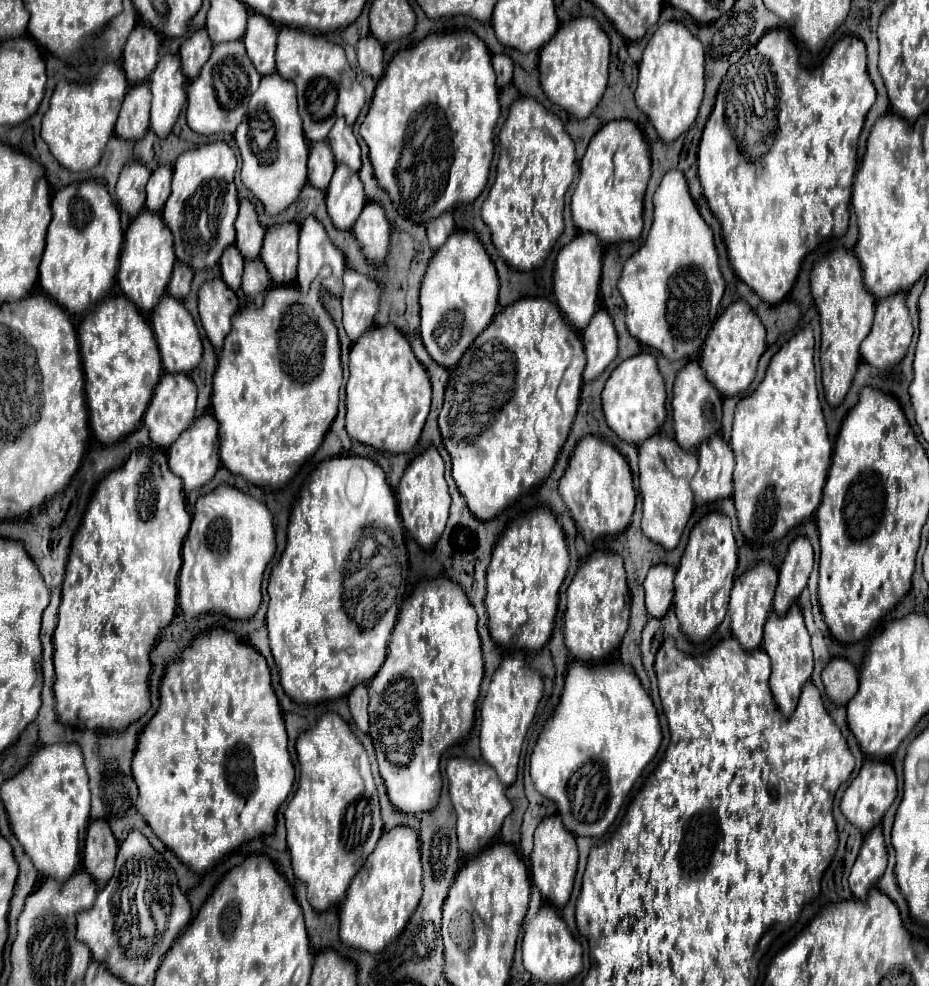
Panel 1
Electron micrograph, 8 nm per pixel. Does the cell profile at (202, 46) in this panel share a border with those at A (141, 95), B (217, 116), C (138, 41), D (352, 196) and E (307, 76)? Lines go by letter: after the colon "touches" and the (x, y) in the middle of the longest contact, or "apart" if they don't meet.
A: apart
B: touches (203, 64)
C: apart
D: apart
E: apart

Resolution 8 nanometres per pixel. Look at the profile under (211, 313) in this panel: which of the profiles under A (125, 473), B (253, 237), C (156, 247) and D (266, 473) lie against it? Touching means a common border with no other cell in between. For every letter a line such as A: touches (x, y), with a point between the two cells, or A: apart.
A: apart
B: apart
C: apart
D: touches (231, 327)

